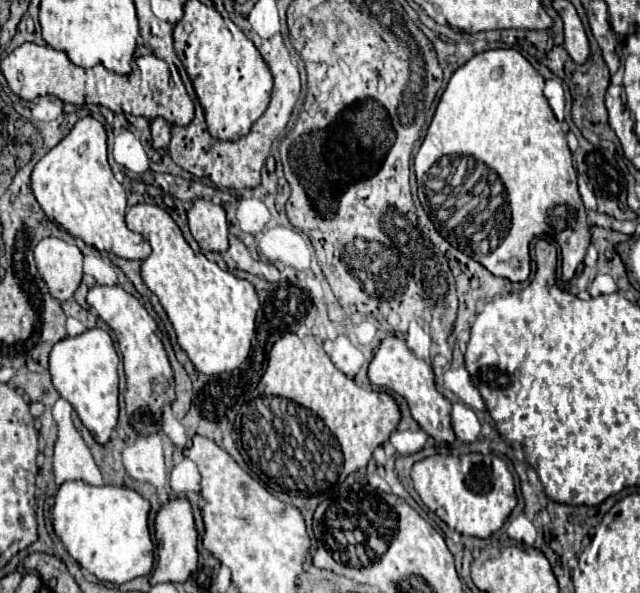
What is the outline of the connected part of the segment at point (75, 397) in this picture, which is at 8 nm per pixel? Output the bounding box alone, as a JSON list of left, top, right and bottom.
[49,329,120,445]

